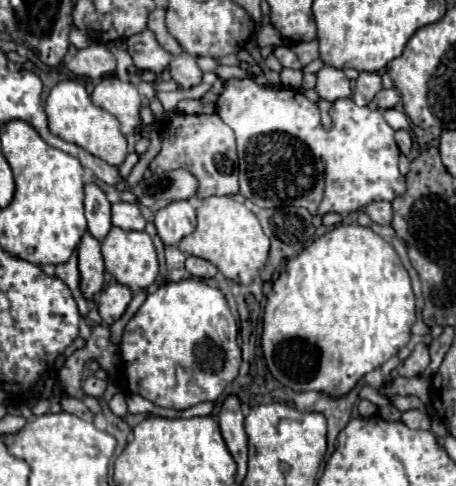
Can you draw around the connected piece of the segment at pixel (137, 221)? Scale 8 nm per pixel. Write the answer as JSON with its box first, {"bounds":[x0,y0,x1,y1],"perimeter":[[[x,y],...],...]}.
{"bounds":[112,203,146,231],"perimeter":[[[114,203],[112,205],[112,225],[120,227],[120,229],[134,229],[134,231],[144,231],[144,225],[146,225],[146,219],[142,217],[140,209],[136,205],[130,205],[130,203]]]}

